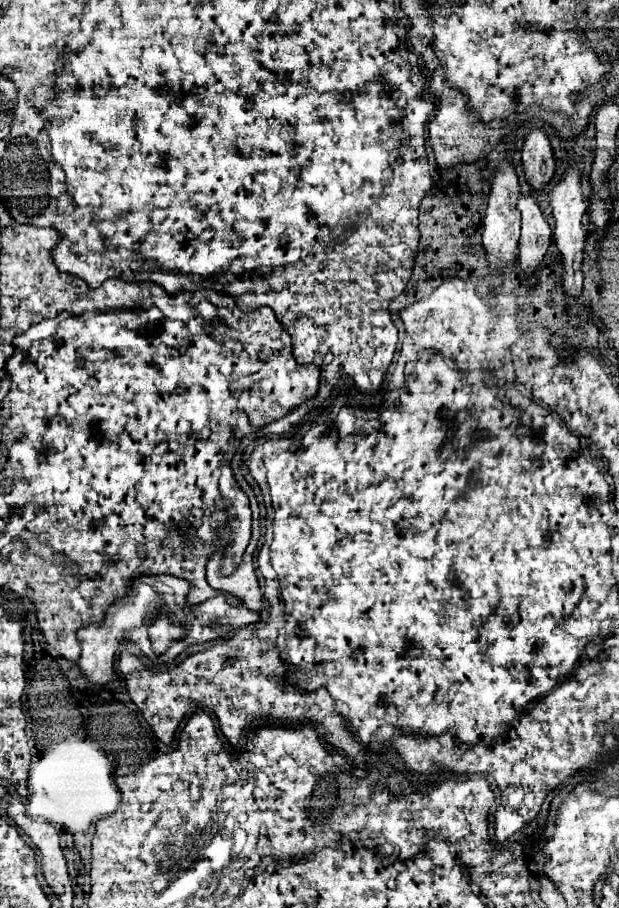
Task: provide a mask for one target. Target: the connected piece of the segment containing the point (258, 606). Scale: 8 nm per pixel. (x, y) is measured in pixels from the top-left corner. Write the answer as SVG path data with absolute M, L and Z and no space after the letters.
M253 538L253 542L249 544L249 552L243 554L243 560L241 560L237 572L231 576L221 576L221 572L219 572L221 550L215 552L207 564L207 578L215 590L231 592L231 594L239 596L249 610L261 612L263 610L263 596L259 592L257 574L253 568L253 552L251 552L251 548L255 548L255 546L257 546L257 538Z

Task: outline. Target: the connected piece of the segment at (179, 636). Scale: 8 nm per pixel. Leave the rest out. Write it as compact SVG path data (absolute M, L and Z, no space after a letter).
M161 608L155 622L149 626L149 640L151 640L151 646L153 646L153 652L157 656L165 654L169 650L169 646L177 640L183 640L187 634L187 630L181 626L181 624L173 624L169 618L167 618L167 610Z

